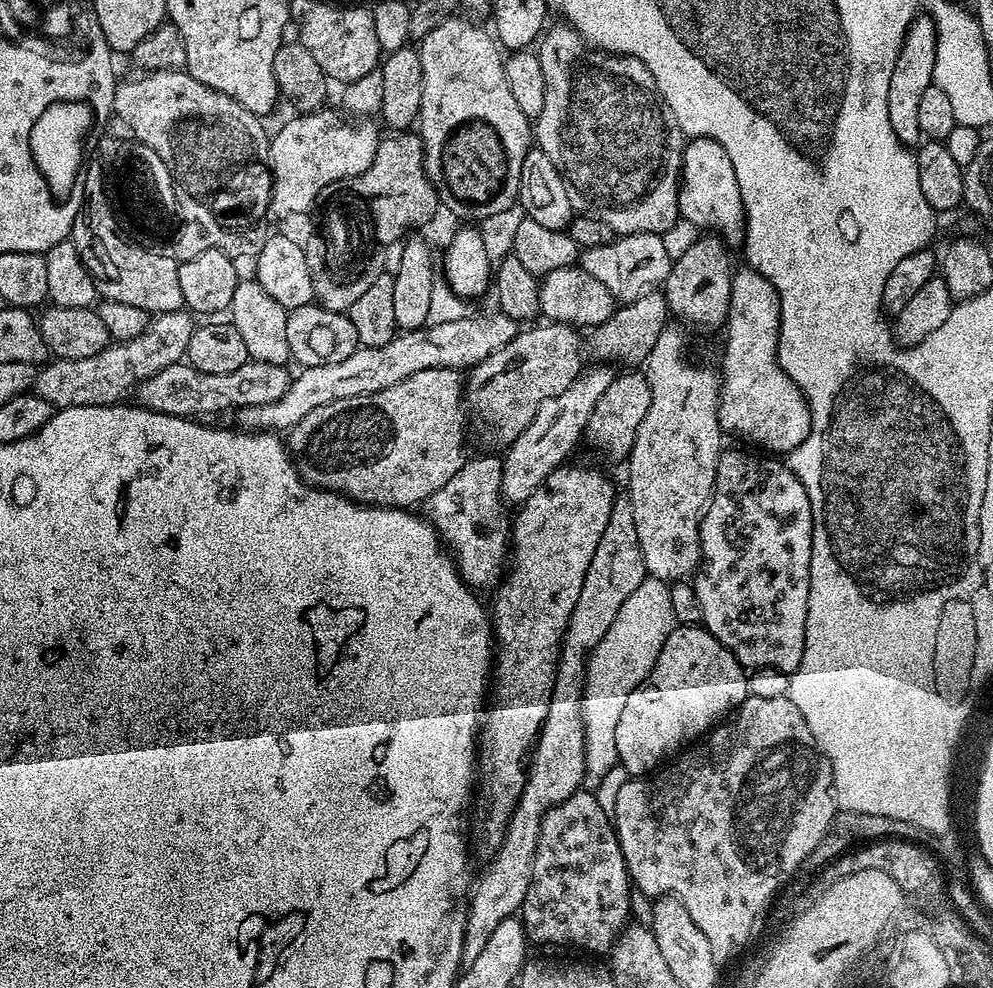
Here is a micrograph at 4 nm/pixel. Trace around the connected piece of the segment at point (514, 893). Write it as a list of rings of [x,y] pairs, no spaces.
[[[620,494],[617,495],[616,501],[614,502],[614,506],[610,510],[610,522],[606,522],[606,530],[602,533],[602,538],[598,542],[598,550],[594,550],[594,558],[590,558],[590,570],[586,570],[586,582],[582,582],[582,594],[578,594],[578,603],[574,606],[574,614],[570,614],[570,622],[568,623],[568,629],[564,631],[564,640],[560,643],[560,661],[558,662],[558,666],[556,667],[556,681],[554,682],[554,686],[552,687],[552,701],[550,702],[550,706],[546,710],[546,718],[544,719],[544,724],[540,727],[540,734],[536,737],[536,742],[534,745],[534,751],[530,757],[530,763],[527,765],[526,768],[526,779],[524,782],[524,789],[522,790],[522,794],[520,795],[520,800],[516,804],[516,809],[512,812],[512,817],[508,820],[508,828],[504,832],[504,840],[500,843],[500,847],[495,849],[494,856],[496,858],[493,860],[492,865],[489,866],[488,869],[484,872],[484,877],[477,879],[475,881],[474,887],[471,889],[470,892],[470,901],[468,903],[468,922],[466,924],[466,930],[464,931],[464,945],[462,946],[462,958],[460,959],[461,965],[467,966],[474,962],[474,958],[478,958],[478,954],[482,954],[482,950],[486,947],[486,942],[490,938],[490,934],[494,934],[495,927],[498,926],[498,922],[502,922],[506,918],[510,916],[516,916],[519,913],[520,907],[524,904],[524,899],[526,898],[526,890],[530,886],[530,878],[532,877],[532,863],[534,862],[534,854],[536,853],[536,847],[538,846],[538,834],[540,833],[540,827],[542,826],[542,818],[546,815],[551,808],[557,808],[559,804],[562,802],[566,802],[566,798],[570,798],[575,794],[575,792],[581,791],[582,785],[580,783],[585,783],[586,780],[586,773],[584,770],[584,719],[582,718],[582,697],[584,697],[584,680],[588,676],[588,657],[591,656],[592,651],[596,649],[598,646],[598,642],[602,642],[602,638],[606,638],[606,630],[610,630],[610,626],[614,626],[614,618],[618,618],[618,610],[622,610],[622,602],[626,602],[626,598],[630,598],[630,594],[634,594],[634,590],[638,590],[638,586],[644,581],[646,573],[644,571],[644,563],[642,562],[642,550],[638,546],[638,530],[634,530],[634,510],[632,509],[632,501],[628,499],[627,495]]]

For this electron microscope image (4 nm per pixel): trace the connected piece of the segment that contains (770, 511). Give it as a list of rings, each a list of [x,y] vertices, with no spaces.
[[[721,451],[718,470],[716,471],[716,488],[700,520],[700,566],[694,576],[694,587],[698,594],[698,606],[702,606],[702,624],[722,646],[726,646],[738,658],[746,670],[758,668],[776,668],[779,672],[789,674],[796,671],[802,662],[804,643],[806,642],[806,614],[808,613],[808,595],[810,594],[810,554],[812,553],[812,511],[806,486],[792,473],[787,463],[769,458],[764,454],[751,456],[748,452]]]

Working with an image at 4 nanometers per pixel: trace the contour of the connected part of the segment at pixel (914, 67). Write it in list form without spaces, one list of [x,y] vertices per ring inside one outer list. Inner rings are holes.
[[[920,16],[912,21],[908,33],[904,36],[902,46],[898,50],[898,58],[894,62],[894,70],[890,70],[890,90],[886,90],[886,110],[890,110],[890,124],[894,126],[896,137],[905,146],[921,143],[918,105],[922,93],[931,86],[937,76],[936,23],[931,17]]]

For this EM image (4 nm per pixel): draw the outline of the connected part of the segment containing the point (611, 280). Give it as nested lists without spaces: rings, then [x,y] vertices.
[[[639,232],[633,236],[620,236],[606,246],[585,248],[582,252],[582,267],[606,290],[610,290],[617,302],[629,302],[655,292],[670,274],[673,259],[663,246],[662,235],[655,232]]]

